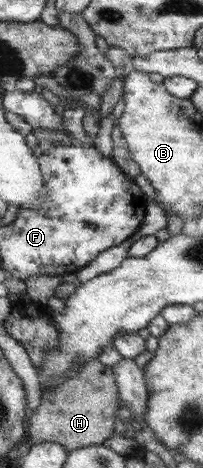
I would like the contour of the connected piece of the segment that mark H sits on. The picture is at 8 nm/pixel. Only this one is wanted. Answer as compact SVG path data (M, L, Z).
M93 358L77 375L49 388L49 393L42 395L42 405L26 421L27 441L29 445L59 443L69 452L92 445L103 445L115 434L113 425L117 421L119 400L121 401L120 389L113 368Z

